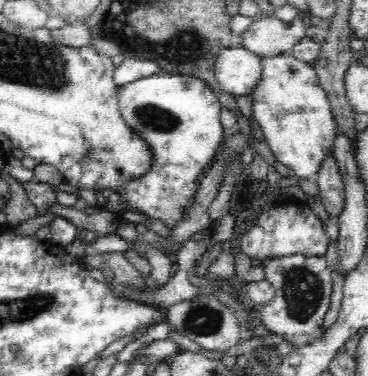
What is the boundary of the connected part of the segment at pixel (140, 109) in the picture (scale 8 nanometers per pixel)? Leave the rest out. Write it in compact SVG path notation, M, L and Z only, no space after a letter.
M154 74L118 88L117 94L122 119L134 133L138 134L138 137L146 141L153 154L153 162L146 174L128 178L120 186L120 190L115 190L128 208L124 208L123 211L116 210L114 214L121 216L121 213L126 211L145 214L148 218L160 220L165 224L166 230L171 231L185 219L185 214L195 201L201 178L208 171L211 161L219 156L217 151L228 134L219 119L222 103L200 78L192 76L184 78L178 74Z

